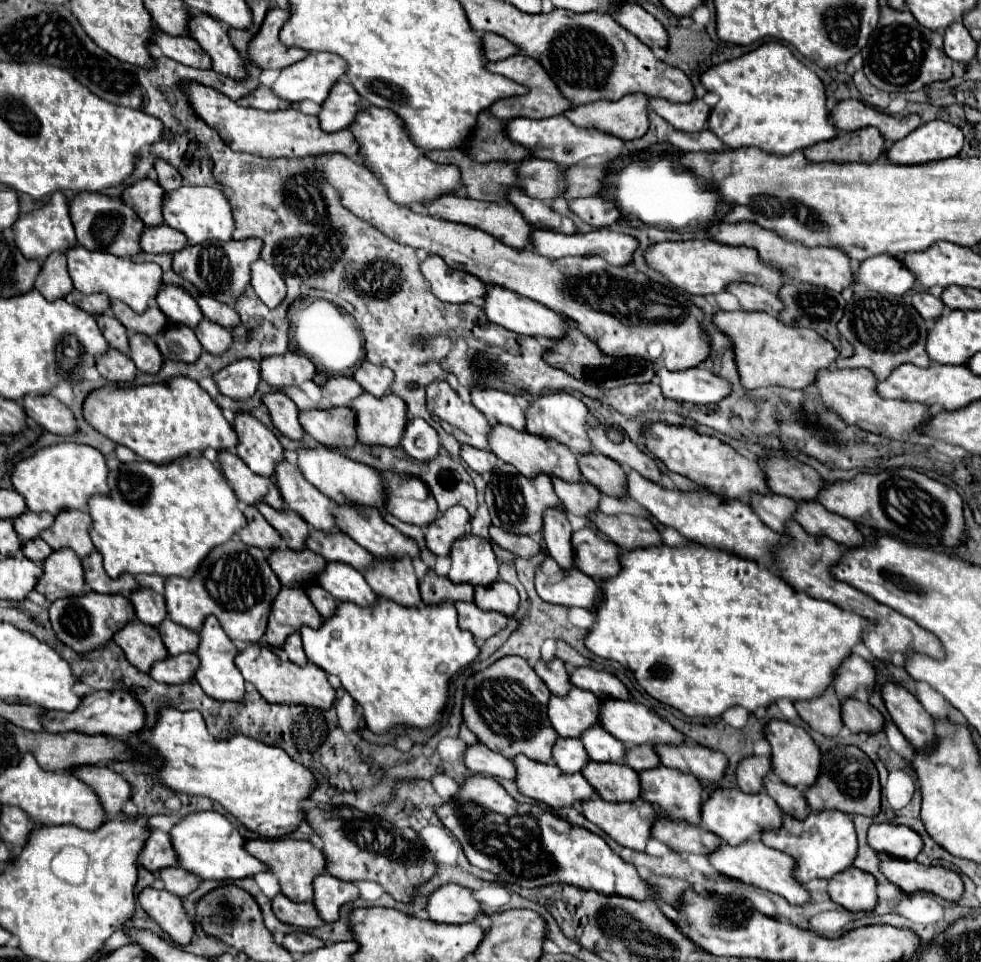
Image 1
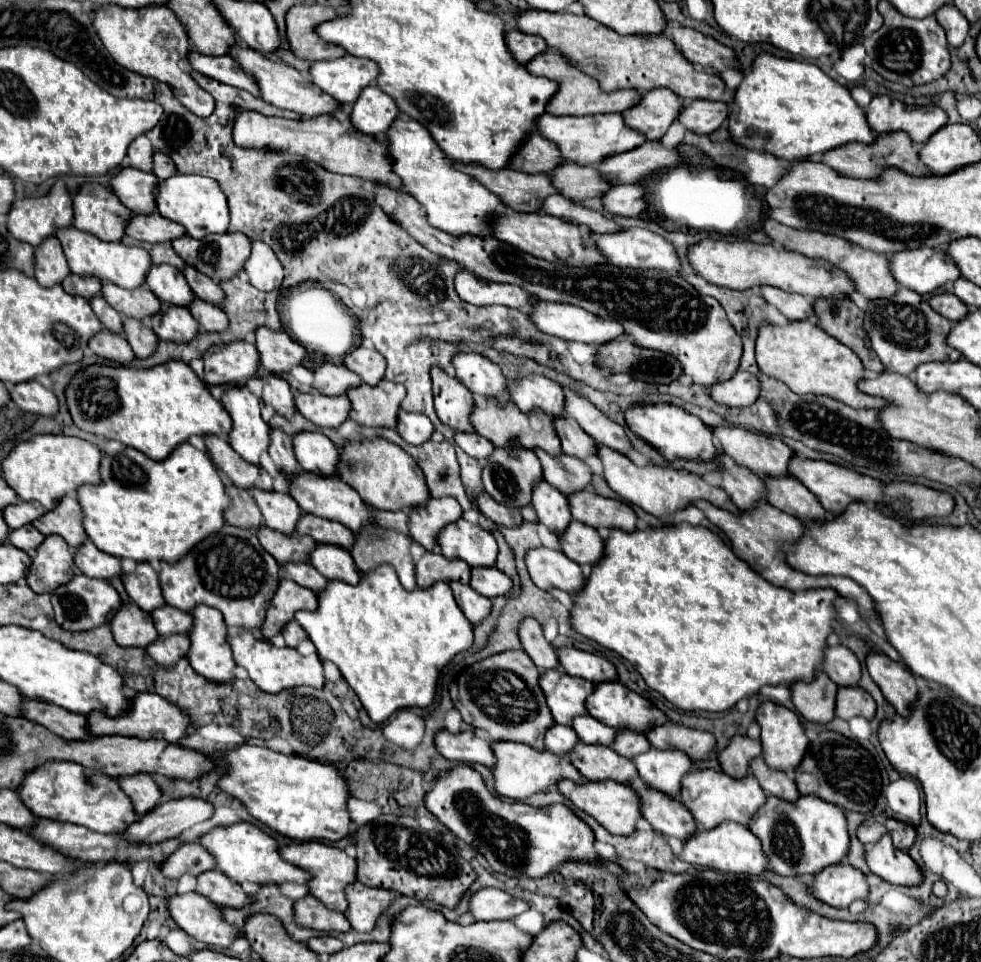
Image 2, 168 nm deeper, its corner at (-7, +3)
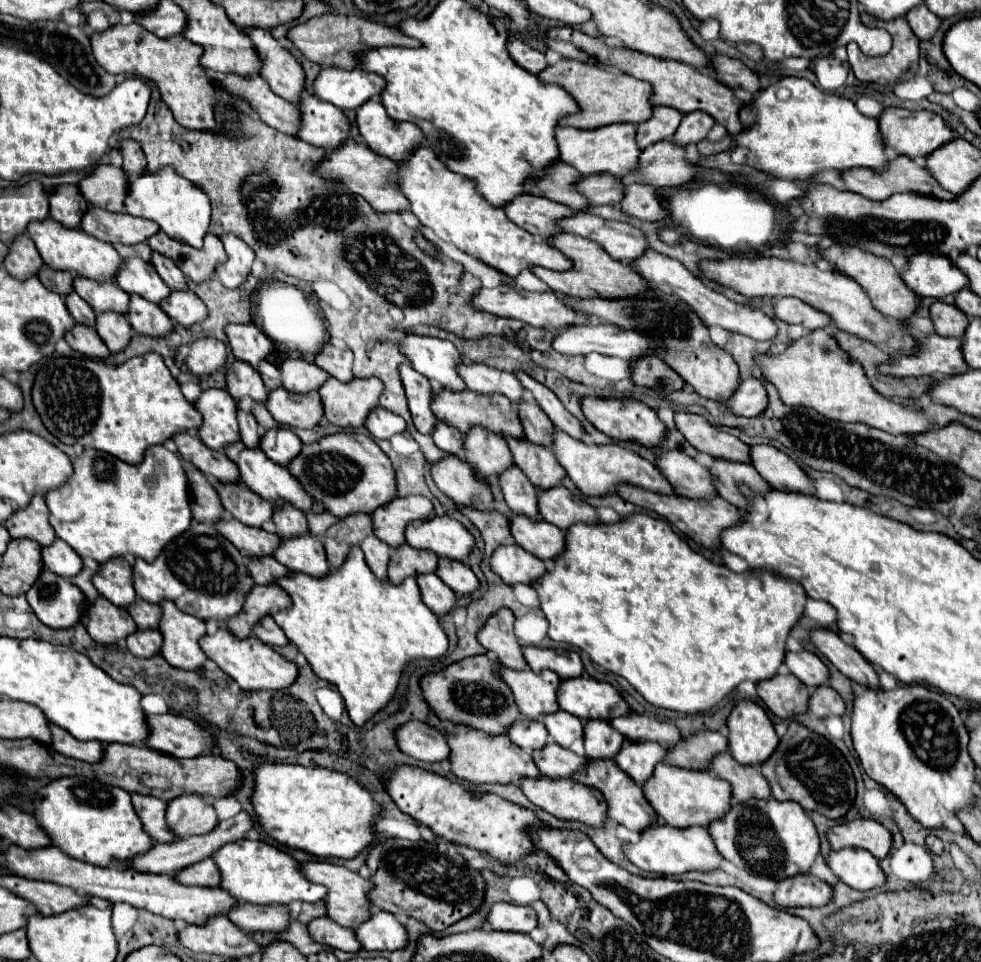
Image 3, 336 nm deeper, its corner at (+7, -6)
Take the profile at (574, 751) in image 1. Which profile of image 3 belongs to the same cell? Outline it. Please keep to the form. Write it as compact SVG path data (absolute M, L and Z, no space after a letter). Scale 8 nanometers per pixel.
M528 719L514 721L510 725L510 729L506 731L506 737L528 753L532 753L534 749L544 747L546 735L548 735L548 731L546 731L542 721L528 721Z

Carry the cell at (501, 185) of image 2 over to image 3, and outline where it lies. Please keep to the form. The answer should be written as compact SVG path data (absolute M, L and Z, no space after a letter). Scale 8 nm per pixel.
M520 195L512 203L504 207L506 215L510 221L514 221L518 227L526 229L528 233L540 237L540 239L550 239L558 233L562 233L558 221L572 217L574 211L566 205L560 205L556 201L536 197L536 195Z

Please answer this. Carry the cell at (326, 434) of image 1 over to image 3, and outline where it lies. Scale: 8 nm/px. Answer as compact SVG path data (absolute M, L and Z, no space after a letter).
M282 387L268 393L266 409L280 425L300 429L312 429L314 425L318 425L324 413L318 391L288 393Z

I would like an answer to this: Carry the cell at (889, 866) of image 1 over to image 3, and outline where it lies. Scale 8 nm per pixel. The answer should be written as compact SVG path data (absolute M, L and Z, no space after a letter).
M864 849L830 851L830 855L826 857L826 865L842 883L860 891L882 887L886 883L878 861Z

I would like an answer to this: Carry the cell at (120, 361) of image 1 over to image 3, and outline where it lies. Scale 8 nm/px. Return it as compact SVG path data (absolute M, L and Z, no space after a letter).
M74 325L66 335L64 339L68 341L68 345L86 355L86 357L92 357L92 359L102 359L106 355L110 355L108 347L104 345L104 341L98 337L96 329L94 327L84 327L84 325Z

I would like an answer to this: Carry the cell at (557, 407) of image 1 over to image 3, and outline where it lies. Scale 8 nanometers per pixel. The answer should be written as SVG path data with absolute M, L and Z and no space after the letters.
M462 363L458 367L460 377L464 379L466 387L476 393L502 393L510 401L520 401L524 387L512 373L504 373L500 369L492 369L488 365L474 365Z

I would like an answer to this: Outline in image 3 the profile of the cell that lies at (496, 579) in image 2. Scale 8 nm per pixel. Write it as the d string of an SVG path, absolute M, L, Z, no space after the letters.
M440 557L438 567L436 567L436 575L450 589L454 589L454 591L458 591L462 595L470 595L480 587L480 583L478 583L476 575L472 573L472 569L462 561L450 561L446 557Z

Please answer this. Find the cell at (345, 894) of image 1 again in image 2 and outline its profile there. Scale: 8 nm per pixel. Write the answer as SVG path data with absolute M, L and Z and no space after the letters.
M350 884L346 888L346 916L354 930L370 932L376 924L378 914L392 902L390 892L382 888L366 888L362 884Z

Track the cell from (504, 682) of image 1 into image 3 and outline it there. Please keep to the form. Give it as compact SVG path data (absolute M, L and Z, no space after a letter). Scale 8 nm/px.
M490 655L466 657L458 663L452 663L446 669L420 679L424 699L440 719L464 723L490 735L502 735L516 719L520 719L520 711L508 685L496 677L496 667L498 661L494 657L490 659Z

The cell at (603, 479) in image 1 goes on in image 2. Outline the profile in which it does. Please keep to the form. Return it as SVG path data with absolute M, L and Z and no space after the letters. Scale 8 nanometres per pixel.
M570 418L556 420L556 432L562 440L562 450L578 460L588 460L594 456L596 442Z

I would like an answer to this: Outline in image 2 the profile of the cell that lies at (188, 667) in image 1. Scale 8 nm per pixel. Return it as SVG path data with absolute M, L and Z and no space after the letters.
M182 634L160 638L146 648L148 656L154 662L158 662L158 666L162 668L172 668L174 664L178 664L178 660L186 658L188 650L190 650L190 640L188 636L182 636Z

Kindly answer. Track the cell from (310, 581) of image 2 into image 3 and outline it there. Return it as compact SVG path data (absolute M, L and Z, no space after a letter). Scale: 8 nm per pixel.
M252 557L248 561L248 575L254 579L254 583L258 585L266 585L266 583L274 583L276 577L288 575L288 569L284 565L280 565L274 557Z

